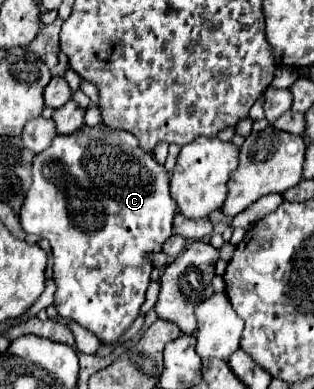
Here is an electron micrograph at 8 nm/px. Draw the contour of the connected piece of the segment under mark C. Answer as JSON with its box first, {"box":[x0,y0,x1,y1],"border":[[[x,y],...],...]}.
{"box":[19,126,177,344],"border":[[[81,126],[73,134],[55,136],[49,148],[35,154],[33,164],[31,164],[31,174],[33,174],[33,182],[31,182],[31,188],[27,190],[27,196],[19,210],[19,222],[27,234],[37,234],[37,236],[49,240],[49,244],[53,248],[53,282],[57,286],[53,304],[57,308],[57,314],[63,316],[65,320],[75,320],[83,328],[91,330],[103,344],[113,344],[139,316],[139,308],[145,300],[145,290],[149,286],[149,274],[153,270],[149,254],[161,252],[163,242],[173,234],[173,218],[177,214],[177,204],[173,202],[173,198],[169,194],[169,174],[165,172],[165,168],[161,164],[155,162],[153,154],[147,154],[139,148],[139,142],[135,140],[135,136],[131,136],[129,132],[123,132],[123,130],[109,130],[103,126],[101,128],[99,126],[95,126],[95,128]]]}

